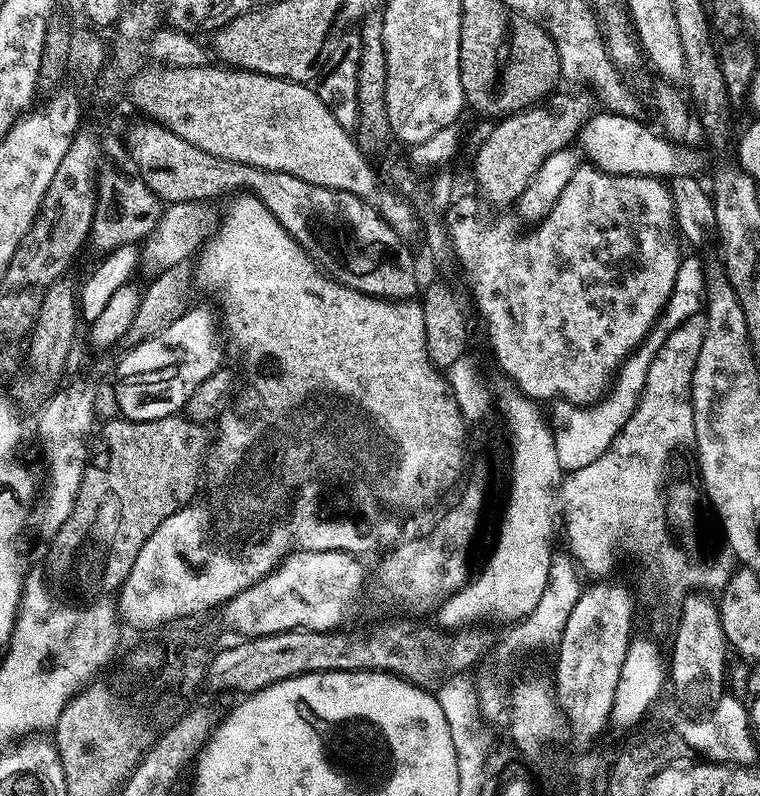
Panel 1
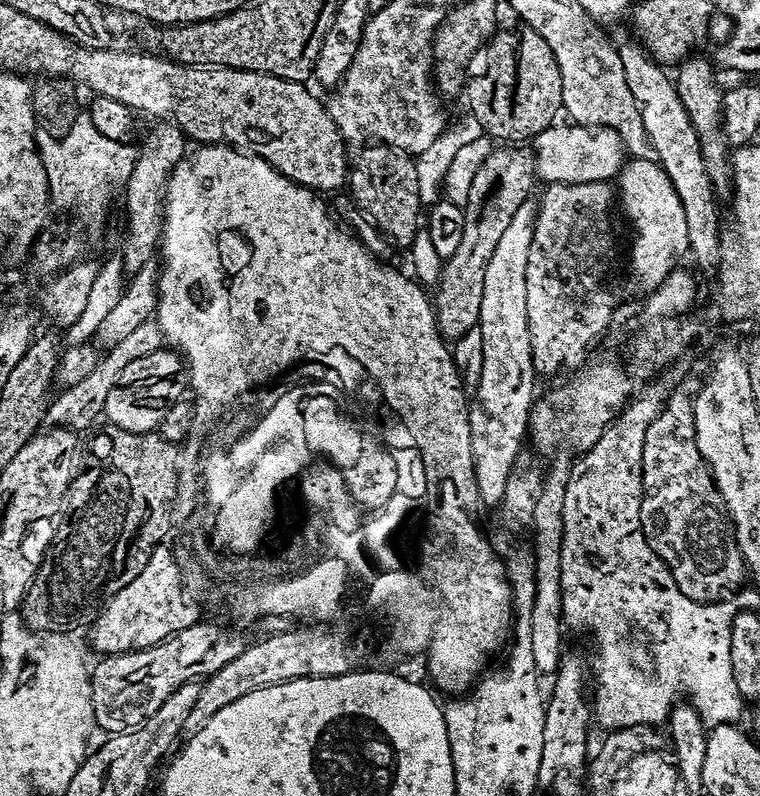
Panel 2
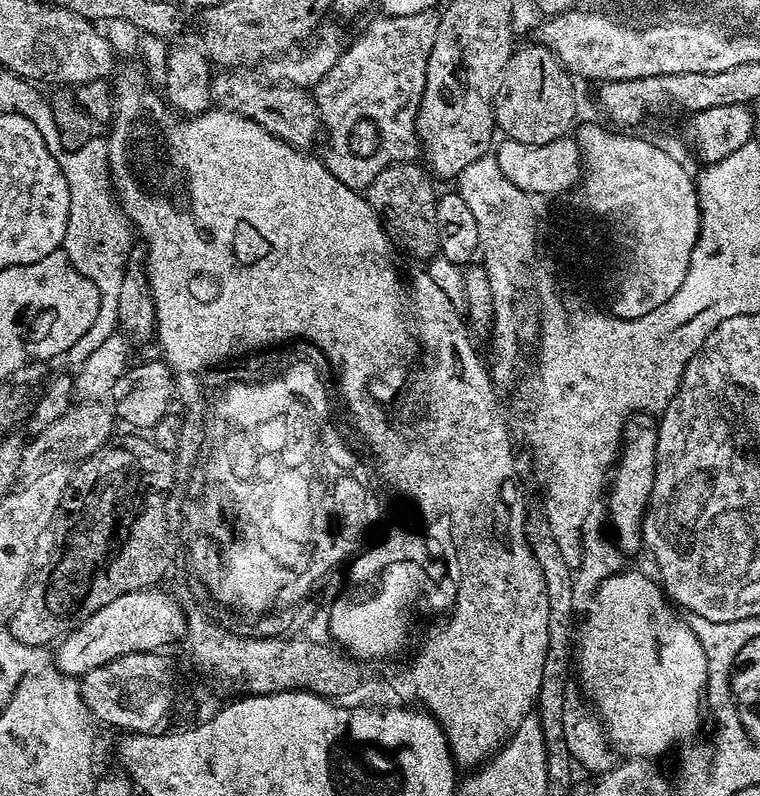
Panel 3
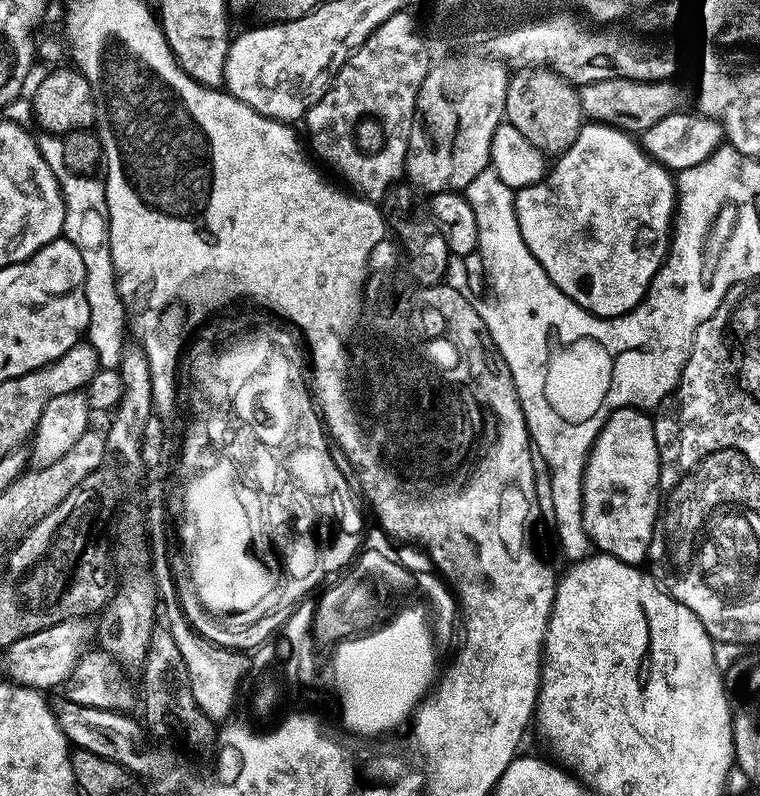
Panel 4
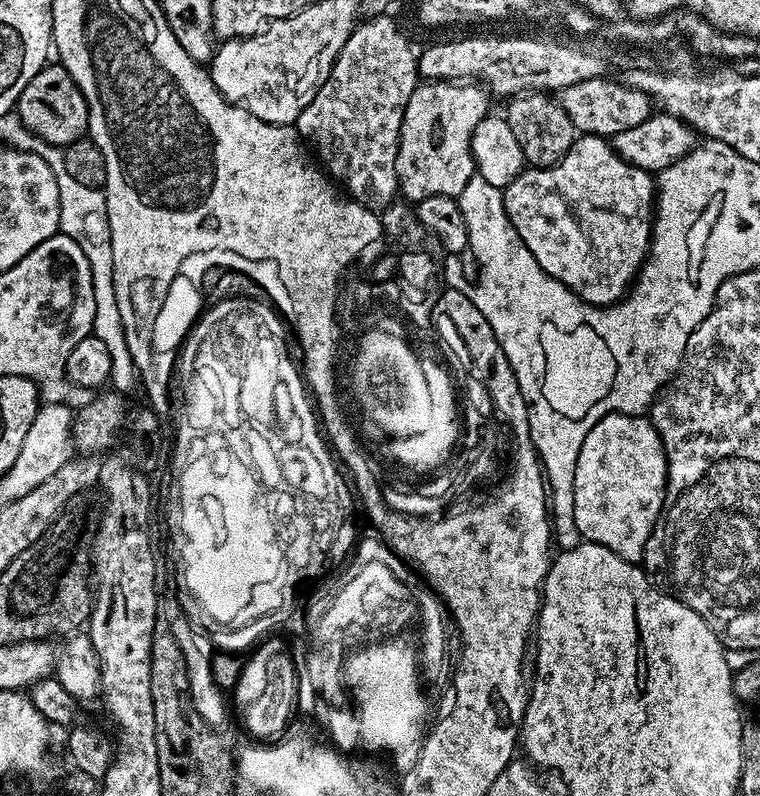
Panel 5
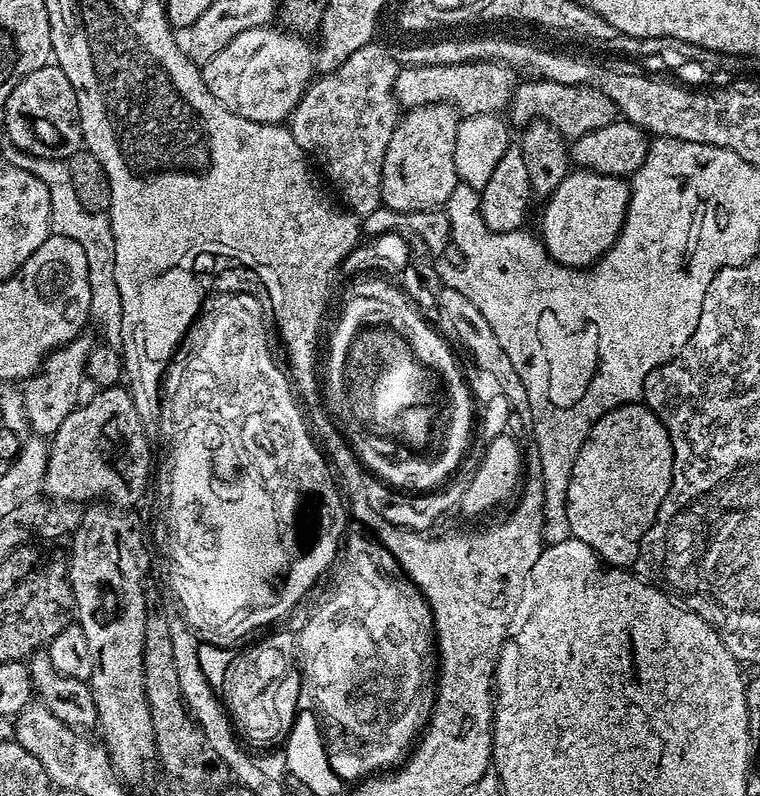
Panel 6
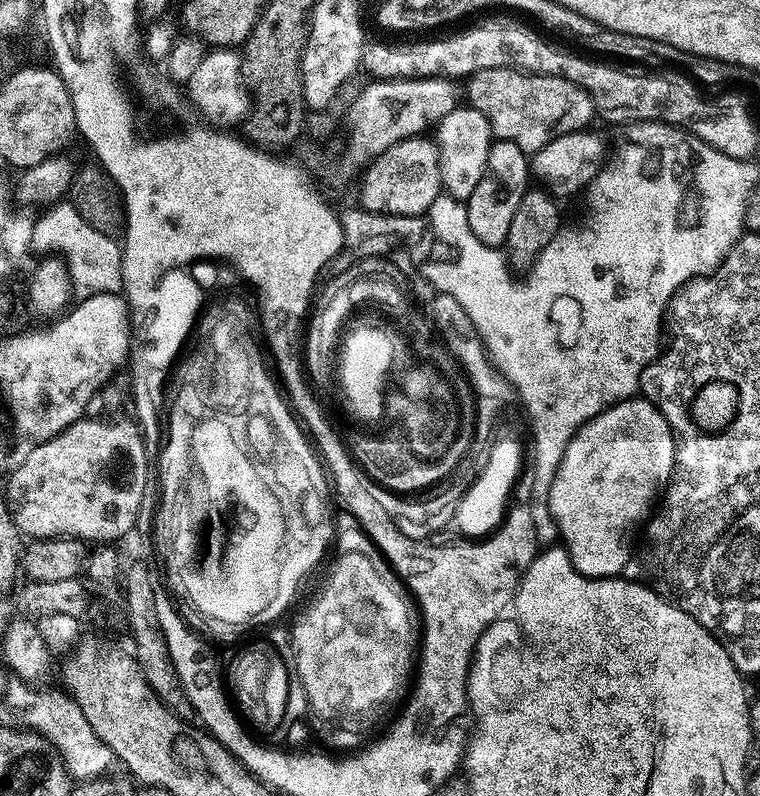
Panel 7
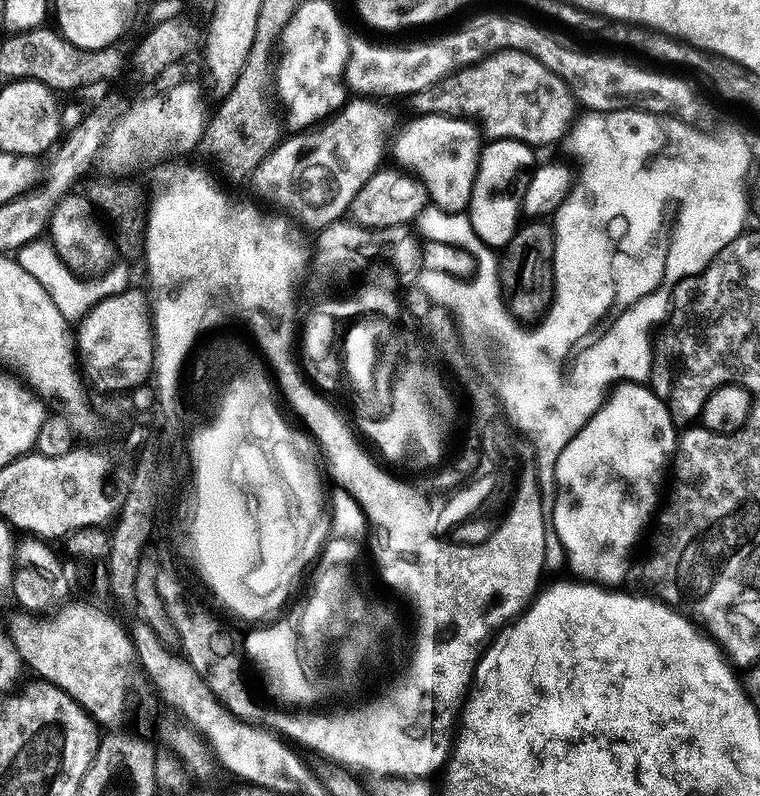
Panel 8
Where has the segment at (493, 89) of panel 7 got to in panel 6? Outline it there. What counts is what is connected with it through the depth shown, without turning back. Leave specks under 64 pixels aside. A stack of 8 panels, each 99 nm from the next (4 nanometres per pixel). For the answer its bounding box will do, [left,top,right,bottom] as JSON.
[510,78,618,138]

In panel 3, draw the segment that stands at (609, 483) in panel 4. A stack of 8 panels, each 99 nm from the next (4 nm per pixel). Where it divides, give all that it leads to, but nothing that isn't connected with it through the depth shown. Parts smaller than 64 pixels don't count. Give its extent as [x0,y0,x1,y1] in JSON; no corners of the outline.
[606,412,657,554]

